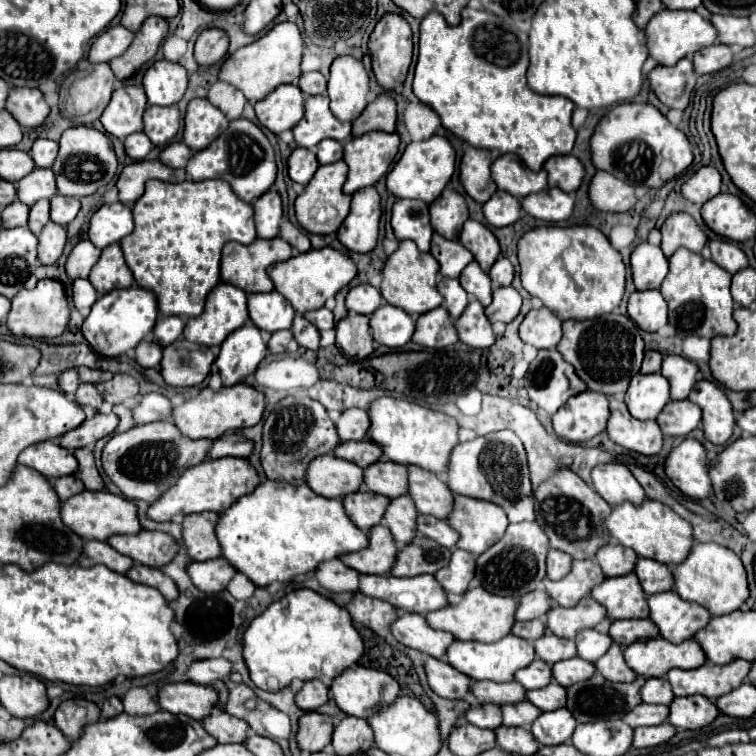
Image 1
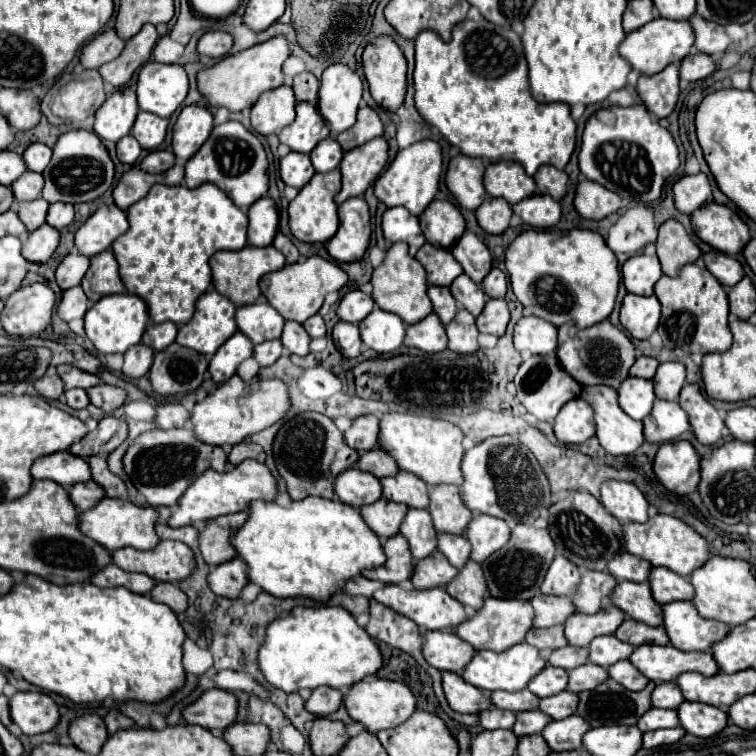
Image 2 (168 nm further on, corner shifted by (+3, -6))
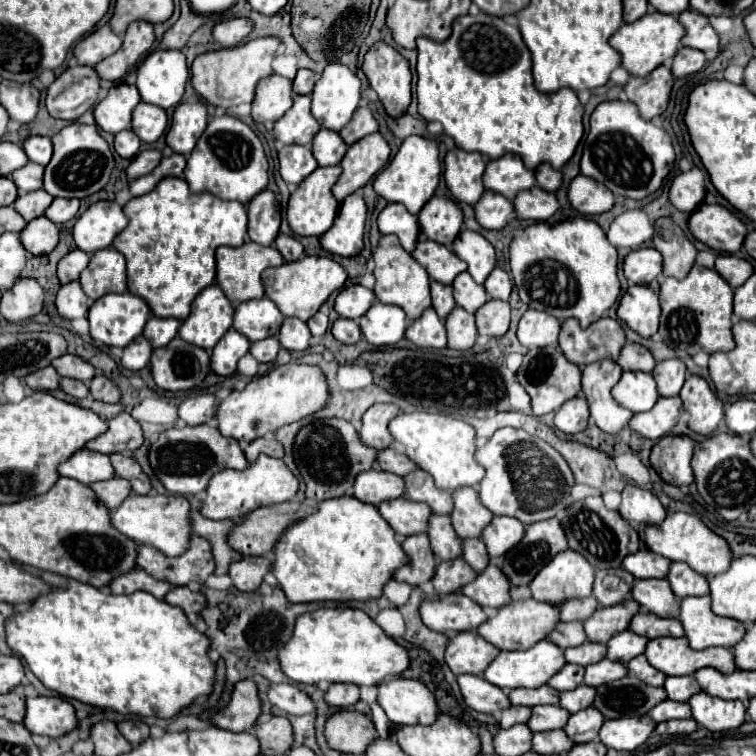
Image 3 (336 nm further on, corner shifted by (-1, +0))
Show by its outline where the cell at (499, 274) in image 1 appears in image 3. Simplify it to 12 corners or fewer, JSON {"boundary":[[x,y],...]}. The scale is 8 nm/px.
{"boundary":[[499,266],[485,286],[489,298],[509,300],[513,288],[509,274]]}

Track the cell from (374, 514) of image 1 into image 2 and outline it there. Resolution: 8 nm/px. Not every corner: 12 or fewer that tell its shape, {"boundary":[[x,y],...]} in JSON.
{"boundary":[[405,504],[361,506],[363,520],[383,542],[399,532]]}

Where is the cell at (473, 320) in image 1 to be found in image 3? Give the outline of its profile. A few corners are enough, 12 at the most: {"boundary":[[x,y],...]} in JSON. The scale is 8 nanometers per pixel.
{"boundary":[[455,306],[447,316],[447,348],[469,350],[475,316]]}

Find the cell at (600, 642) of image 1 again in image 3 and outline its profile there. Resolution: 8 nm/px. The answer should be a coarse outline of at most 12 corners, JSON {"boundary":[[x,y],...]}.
{"boundary":[[619,632],[607,642],[607,658],[627,664],[645,652],[647,638]]}

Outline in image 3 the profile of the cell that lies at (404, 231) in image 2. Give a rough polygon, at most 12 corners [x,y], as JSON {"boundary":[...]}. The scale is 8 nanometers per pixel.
{"boundary":[[387,204],[377,224],[395,234],[407,252],[419,238],[417,216],[405,206]]}

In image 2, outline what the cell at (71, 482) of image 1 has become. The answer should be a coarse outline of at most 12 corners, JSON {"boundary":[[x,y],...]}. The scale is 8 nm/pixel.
{"boundary":[[93,480],[69,488],[69,498],[85,512],[103,498]]}

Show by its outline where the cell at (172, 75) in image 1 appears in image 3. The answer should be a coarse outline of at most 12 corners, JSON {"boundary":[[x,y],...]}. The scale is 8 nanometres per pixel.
{"boundary":[[153,50],[137,68],[141,100],[177,106],[189,78],[181,50]]}

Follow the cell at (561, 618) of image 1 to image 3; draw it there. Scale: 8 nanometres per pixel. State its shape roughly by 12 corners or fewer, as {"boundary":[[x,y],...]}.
{"boundary":[[641,606],[599,608],[583,622],[591,642],[609,642],[629,628]]}

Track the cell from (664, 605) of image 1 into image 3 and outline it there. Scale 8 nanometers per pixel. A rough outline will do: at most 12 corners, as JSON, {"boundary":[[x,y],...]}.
{"boundary":[[709,596],[683,598],[679,620],[695,650],[733,648],[747,630],[713,614]]}

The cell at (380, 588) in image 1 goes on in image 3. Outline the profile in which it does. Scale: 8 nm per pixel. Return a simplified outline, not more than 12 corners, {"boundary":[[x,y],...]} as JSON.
{"boundary":[[455,592],[425,600],[421,618],[435,632],[475,630],[487,614]]}

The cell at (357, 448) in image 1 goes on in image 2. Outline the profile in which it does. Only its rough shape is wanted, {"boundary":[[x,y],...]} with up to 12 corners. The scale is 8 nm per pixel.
{"boundary":[[381,448],[361,452],[357,470],[377,478],[399,472],[395,460]]}

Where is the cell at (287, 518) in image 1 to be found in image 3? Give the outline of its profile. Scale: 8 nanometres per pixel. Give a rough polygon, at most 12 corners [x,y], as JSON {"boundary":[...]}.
{"boundary":[[355,496],[285,530],[273,574],[291,602],[383,596],[407,564]]}

